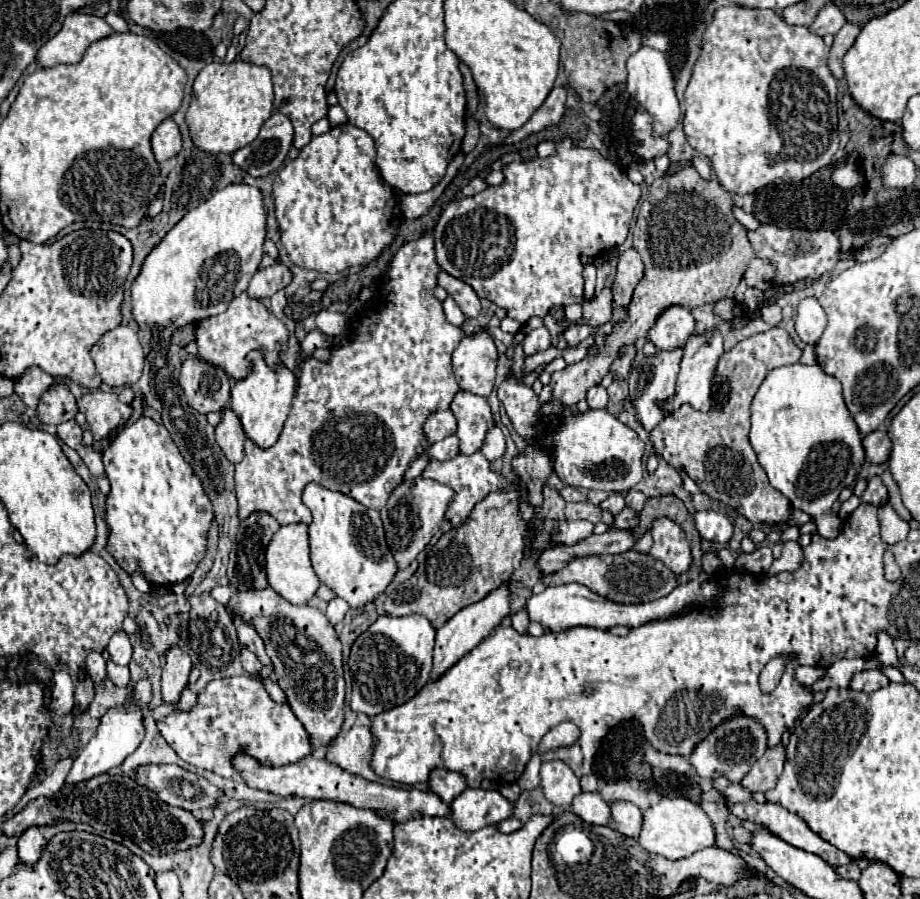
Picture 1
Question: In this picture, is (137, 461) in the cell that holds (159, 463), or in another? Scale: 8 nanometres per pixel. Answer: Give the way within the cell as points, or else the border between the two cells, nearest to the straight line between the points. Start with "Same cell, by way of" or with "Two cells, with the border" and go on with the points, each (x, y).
Same cell, by way of (155, 452)

